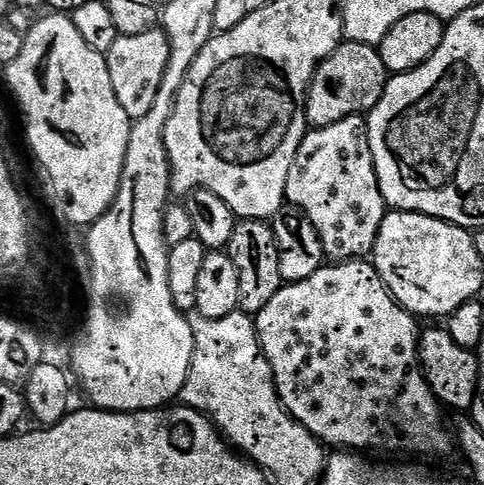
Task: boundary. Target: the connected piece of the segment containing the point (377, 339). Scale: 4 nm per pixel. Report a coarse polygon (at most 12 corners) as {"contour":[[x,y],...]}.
{"contour":[[369,261],[255,317],[329,449],[449,455],[418,316]]}

